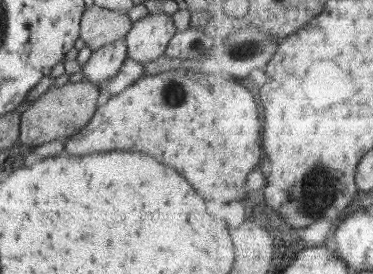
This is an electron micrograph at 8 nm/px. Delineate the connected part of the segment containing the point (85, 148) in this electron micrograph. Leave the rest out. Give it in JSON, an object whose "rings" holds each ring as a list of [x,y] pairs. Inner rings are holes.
{"rings":[[[179,66],[170,71],[159,72],[157,75],[144,74],[139,80],[136,80],[131,86],[122,90],[119,94],[112,94],[107,104],[96,108],[90,122],[83,128],[65,141],[65,152],[75,154],[75,156],[85,156],[85,154],[97,154],[97,152],[109,152],[109,150],[137,150],[137,152],[145,152],[155,156],[159,162],[165,162],[169,166],[173,166],[179,174],[183,174],[189,184],[205,198],[205,200],[217,200],[217,202],[235,202],[235,200],[243,200],[249,196],[247,192],[247,182],[251,172],[257,170],[257,166],[263,162],[265,156],[265,120],[261,120],[261,110],[257,104],[257,96],[253,94],[253,90],[247,90],[245,86],[239,84],[241,80],[229,80],[229,78],[217,78],[217,76],[191,76],[187,71]]]}

